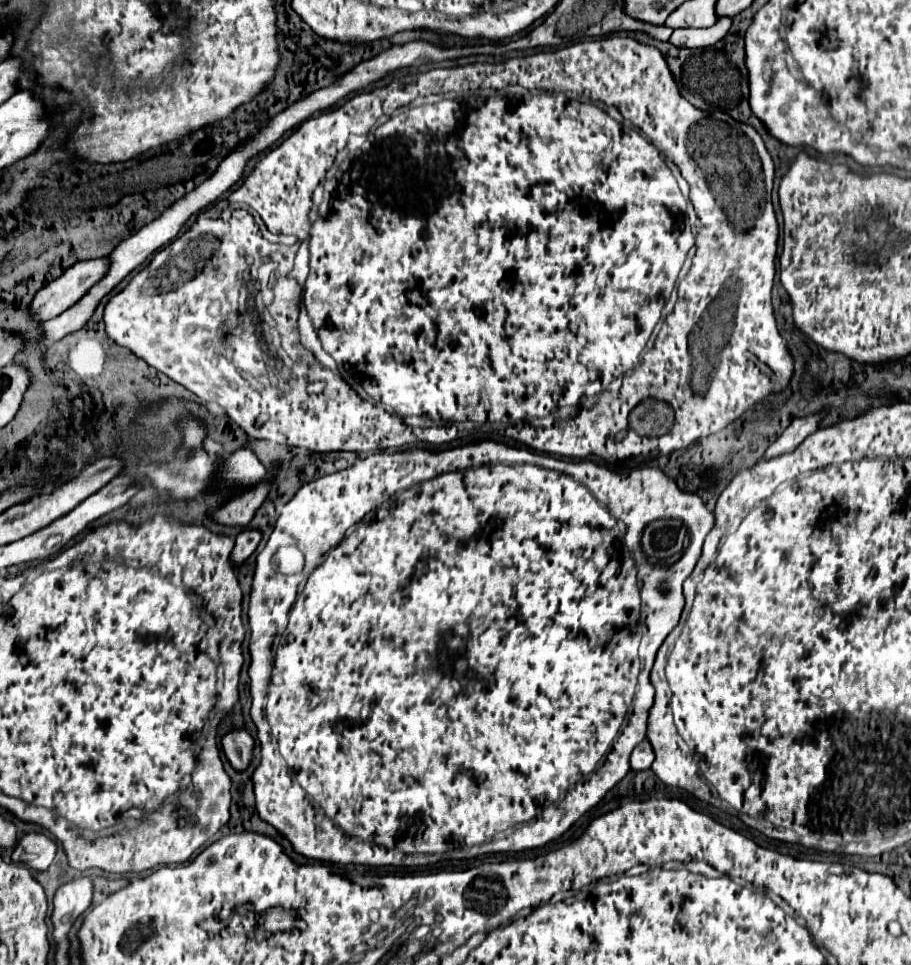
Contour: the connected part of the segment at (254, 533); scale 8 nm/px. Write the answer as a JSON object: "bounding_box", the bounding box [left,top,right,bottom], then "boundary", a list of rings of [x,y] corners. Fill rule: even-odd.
{"bounding_box":[232,529,262,565],"boundary":[[[244,529],[242,533],[238,533],[236,545],[232,551],[232,563],[238,565],[238,563],[246,561],[256,551],[260,539],[262,539],[262,533],[258,529]]]}

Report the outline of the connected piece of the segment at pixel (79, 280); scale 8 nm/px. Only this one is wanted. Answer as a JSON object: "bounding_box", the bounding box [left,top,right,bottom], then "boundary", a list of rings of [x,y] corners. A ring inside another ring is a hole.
{"bounding_box":[32,257,108,321],"boundary":[[[108,257],[78,261],[36,293],[32,301],[32,315],[40,321],[60,315],[78,299],[82,299],[108,273],[108,267]]]}

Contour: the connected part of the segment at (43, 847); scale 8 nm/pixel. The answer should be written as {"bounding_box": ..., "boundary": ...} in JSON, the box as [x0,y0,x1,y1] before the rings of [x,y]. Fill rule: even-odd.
{"bounding_box":[12,833,56,871],"boundary":[[[28,833],[24,835],[18,845],[12,851],[14,863],[26,863],[26,867],[32,867],[36,871],[46,871],[56,855],[56,843],[40,833]]]}

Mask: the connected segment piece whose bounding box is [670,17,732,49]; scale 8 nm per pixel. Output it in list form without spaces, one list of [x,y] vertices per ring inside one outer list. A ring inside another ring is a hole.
[[[722,17],[708,29],[676,29],[670,35],[670,43],[680,49],[704,49],[718,43],[730,29],[732,19]]]

